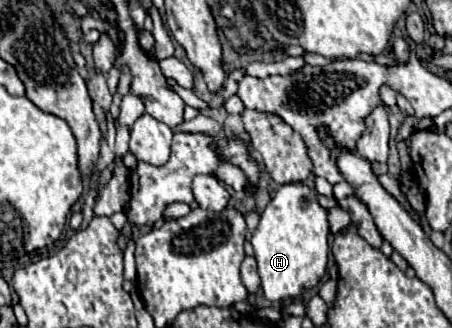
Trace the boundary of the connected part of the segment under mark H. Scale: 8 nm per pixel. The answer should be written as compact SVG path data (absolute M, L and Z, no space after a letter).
M307 183L281 185L261 213L261 221L251 237L261 289L269 301L283 301L287 297L297 299L319 285L327 269L327 237L327 211L317 203L315 189Z

